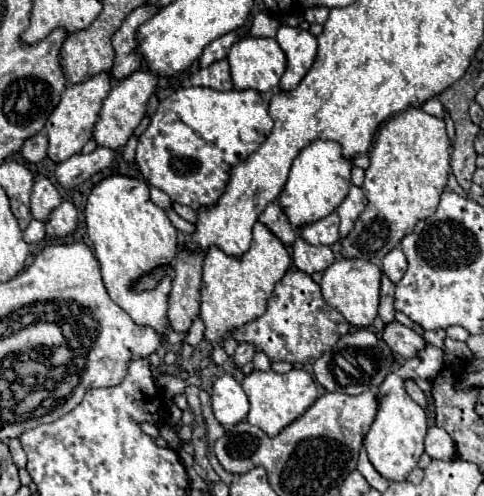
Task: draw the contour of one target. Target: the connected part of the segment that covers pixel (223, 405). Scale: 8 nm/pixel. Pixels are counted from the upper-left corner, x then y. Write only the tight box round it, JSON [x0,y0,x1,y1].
[211,376,249,426]

